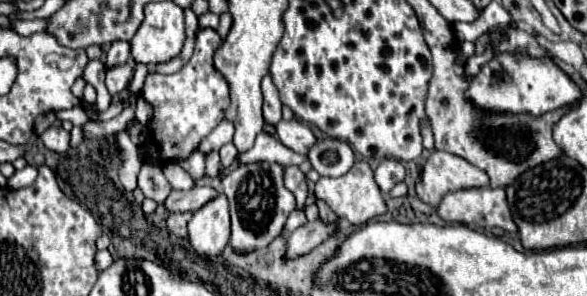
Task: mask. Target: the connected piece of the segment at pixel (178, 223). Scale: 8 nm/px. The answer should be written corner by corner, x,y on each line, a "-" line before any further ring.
170,213
170,217
166,219
166,225
170,229
170,233
178,235
178,237
186,237
186,223
190,221
192,213

